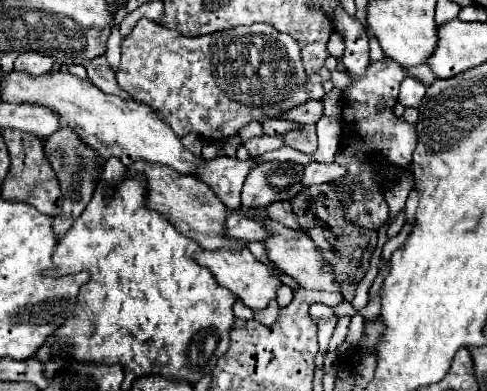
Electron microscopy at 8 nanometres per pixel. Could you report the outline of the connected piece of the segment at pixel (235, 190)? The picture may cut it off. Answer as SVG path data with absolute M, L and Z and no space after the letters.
M223 155L215 159L205 159L205 169L201 169L201 173L195 173L195 177L209 185L227 209L235 211L241 207L239 195L243 181L249 169L255 165L255 161L239 161Z

